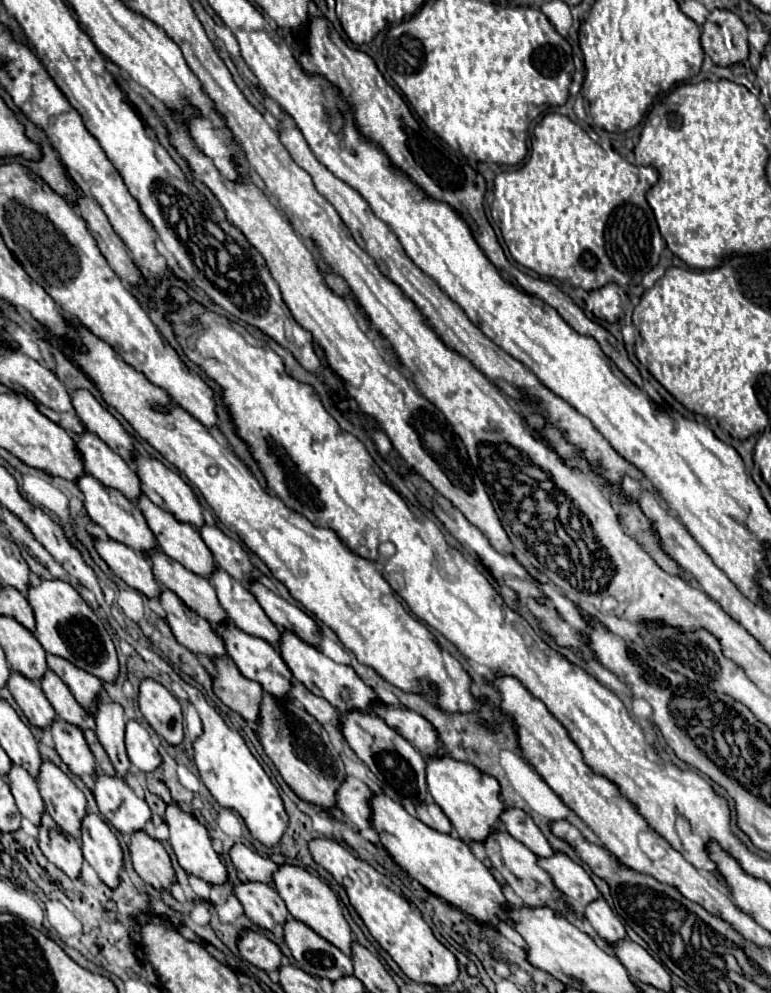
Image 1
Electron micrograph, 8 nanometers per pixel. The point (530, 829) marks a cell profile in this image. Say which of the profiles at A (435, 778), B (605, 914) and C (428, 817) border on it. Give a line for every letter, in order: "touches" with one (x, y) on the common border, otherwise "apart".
A: touches (500, 817)
B: apart
C: apart

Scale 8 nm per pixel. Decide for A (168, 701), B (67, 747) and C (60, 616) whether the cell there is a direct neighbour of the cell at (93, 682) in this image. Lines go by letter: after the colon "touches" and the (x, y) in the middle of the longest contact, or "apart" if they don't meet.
A: apart
B: apart
C: touches (76, 665)

